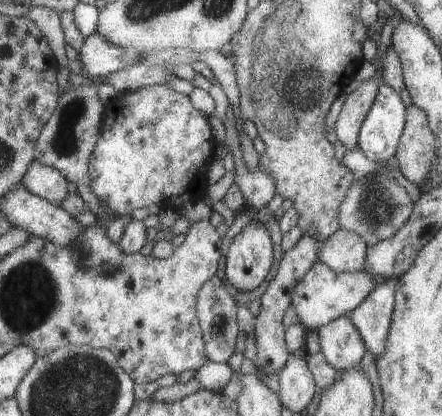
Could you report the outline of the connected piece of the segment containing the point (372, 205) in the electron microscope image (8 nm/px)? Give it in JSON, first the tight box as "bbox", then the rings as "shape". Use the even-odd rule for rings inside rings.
{"bbox":[339,172,414,247],"shape":[[[381,172],[356,175],[351,178],[346,198],[339,206],[339,223],[342,229],[357,233],[369,247],[373,247],[398,233],[411,218],[414,206],[409,193],[391,175]]]}

